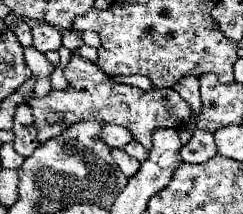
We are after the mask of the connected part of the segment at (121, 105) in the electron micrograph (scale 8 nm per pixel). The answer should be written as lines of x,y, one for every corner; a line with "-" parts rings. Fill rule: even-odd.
72,57
68,61
68,65
64,67
64,77
68,79
68,89
52,89
46,97
28,99
28,105
30,105
36,125
38,125
38,141
40,143
60,135
68,125
72,125
76,121
98,119
98,121
128,127
132,131
134,139
140,145
144,145
146,149
150,149
154,129
158,129
158,127
182,129
184,123
190,119
188,103
174,89
142,91
132,85
114,85
114,83
110,83
110,77
104,71
100,71
98,65
94,65
86,59
-
48,113
60,113
60,115
64,115
64,121
48,123
46,121

